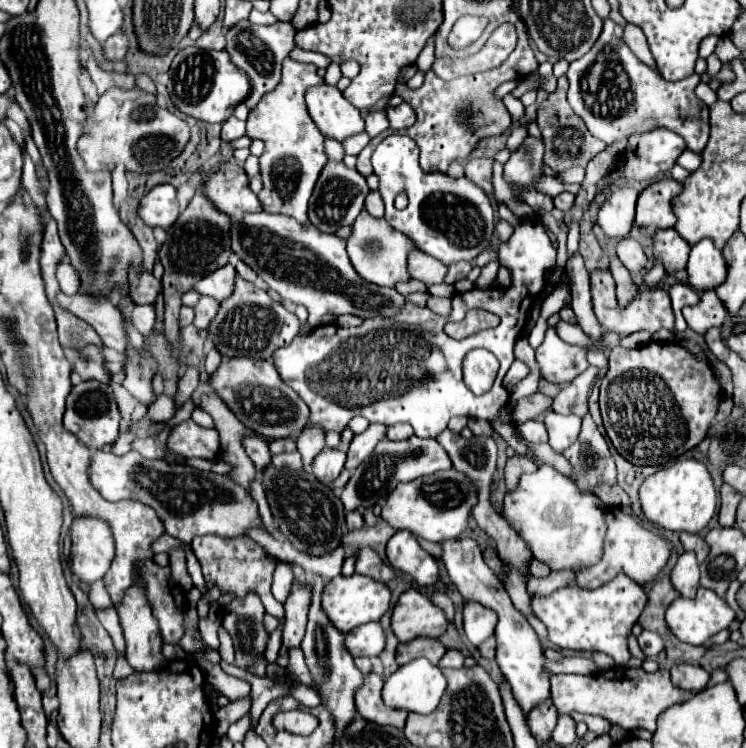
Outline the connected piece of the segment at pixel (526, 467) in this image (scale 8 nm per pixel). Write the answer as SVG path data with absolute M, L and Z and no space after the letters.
M514 455L506 461L506 487L512 491L518 485L518 479L522 473L530 473L536 469L536 463L526 455Z

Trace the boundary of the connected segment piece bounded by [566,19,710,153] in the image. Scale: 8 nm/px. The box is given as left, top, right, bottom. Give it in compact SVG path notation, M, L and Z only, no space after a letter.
M606 19L602 35L594 43L594 47L584 57L570 63L570 69L566 73L566 77L570 81L570 87L568 87L570 107L574 109L574 113L578 117L582 117L588 131L596 139L600 139L600 141L604 141L608 145L612 145L614 141L620 141L620 139L628 139L628 137L632 137L636 133L646 133L650 129L664 127L664 129L670 129L670 131L676 131L678 135L682 135L684 141L686 141L686 147L692 149L694 153L700 153L708 143L708 131L710 129L708 129L708 105L704 105L694 95L694 87L700 83L698 75L692 75L692 77L676 81L676 83L664 81L656 69L644 65L624 45L622 33L624 33L624 29L620 25L616 25L612 19Z

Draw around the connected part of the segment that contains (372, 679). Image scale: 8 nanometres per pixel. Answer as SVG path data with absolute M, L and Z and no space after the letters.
M372 671L366 677L364 685L356 691L356 709L358 709L360 717L364 717L366 721L404 729L408 713L402 709L392 709L392 707L384 705L382 697L380 697L382 685L384 685L384 679Z

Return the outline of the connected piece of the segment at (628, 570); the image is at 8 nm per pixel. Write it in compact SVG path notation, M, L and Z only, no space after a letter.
M608 509L606 523L608 523L608 533L604 539L604 557L600 563L580 569L576 573L578 585L584 589L596 589L596 587L604 585L606 581L612 581L618 573L628 575L638 585L646 585L646 583L654 581L670 557L668 543L658 533L642 527L636 519L622 513L620 509Z

